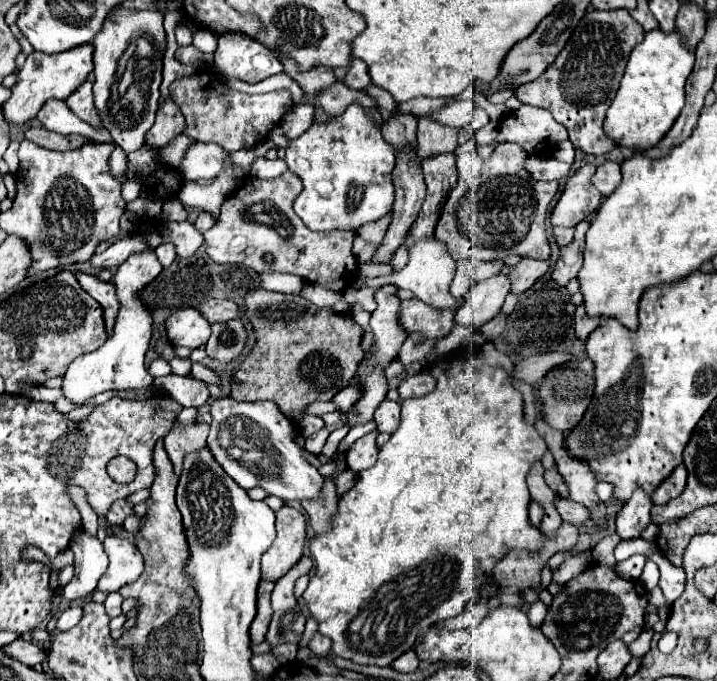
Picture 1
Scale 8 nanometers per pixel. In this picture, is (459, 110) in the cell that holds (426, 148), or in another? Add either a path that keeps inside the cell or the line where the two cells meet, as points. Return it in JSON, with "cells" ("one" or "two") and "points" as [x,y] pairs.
{"cells":"two","points":[[427,116],[427,118],[430,118],[432,121],[459,130]]}

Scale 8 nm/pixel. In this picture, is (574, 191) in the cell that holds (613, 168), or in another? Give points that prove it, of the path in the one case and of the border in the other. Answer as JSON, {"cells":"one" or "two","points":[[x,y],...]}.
{"cells":"two","points":[[596,165],[596,172],[593,178],[591,178],[591,182],[593,182],[594,187],[604,197]]}

